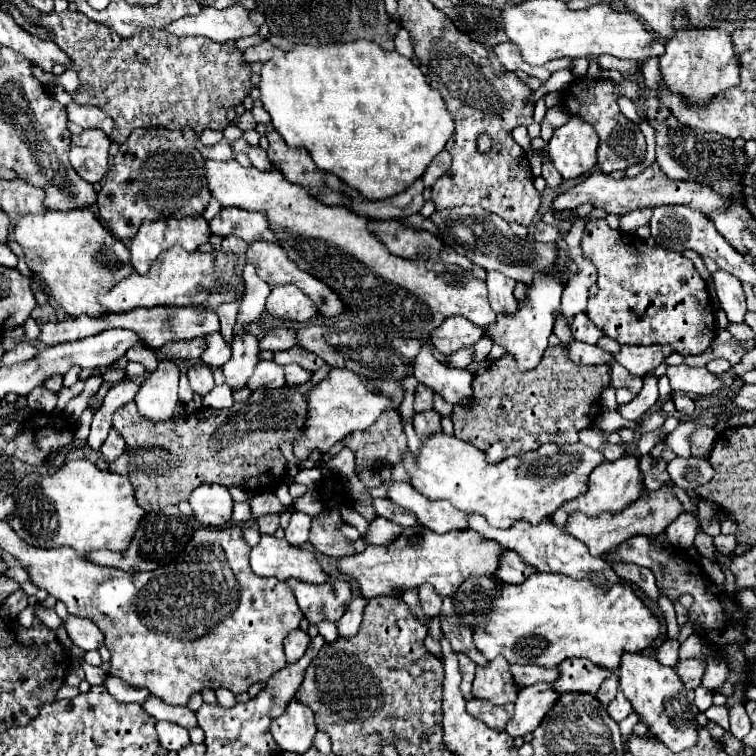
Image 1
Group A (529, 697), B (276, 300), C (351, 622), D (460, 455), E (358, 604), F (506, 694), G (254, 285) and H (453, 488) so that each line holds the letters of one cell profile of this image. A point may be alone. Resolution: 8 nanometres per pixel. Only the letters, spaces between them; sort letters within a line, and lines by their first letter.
A
B
C E
D H
F
G

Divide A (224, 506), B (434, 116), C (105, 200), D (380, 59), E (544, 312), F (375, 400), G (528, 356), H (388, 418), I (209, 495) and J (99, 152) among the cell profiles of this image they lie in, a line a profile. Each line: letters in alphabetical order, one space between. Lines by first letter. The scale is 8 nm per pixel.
A I
B D
C
E G
F
H
J

